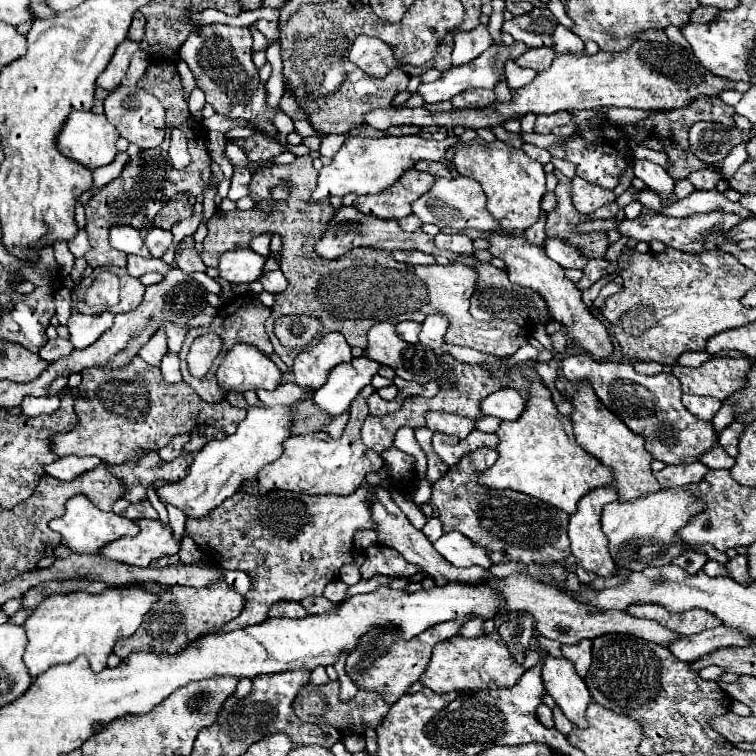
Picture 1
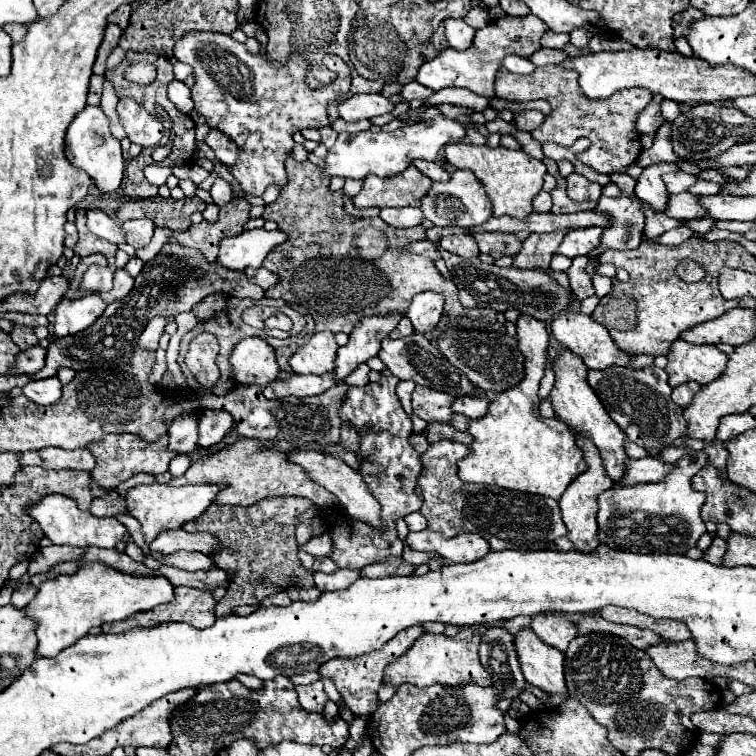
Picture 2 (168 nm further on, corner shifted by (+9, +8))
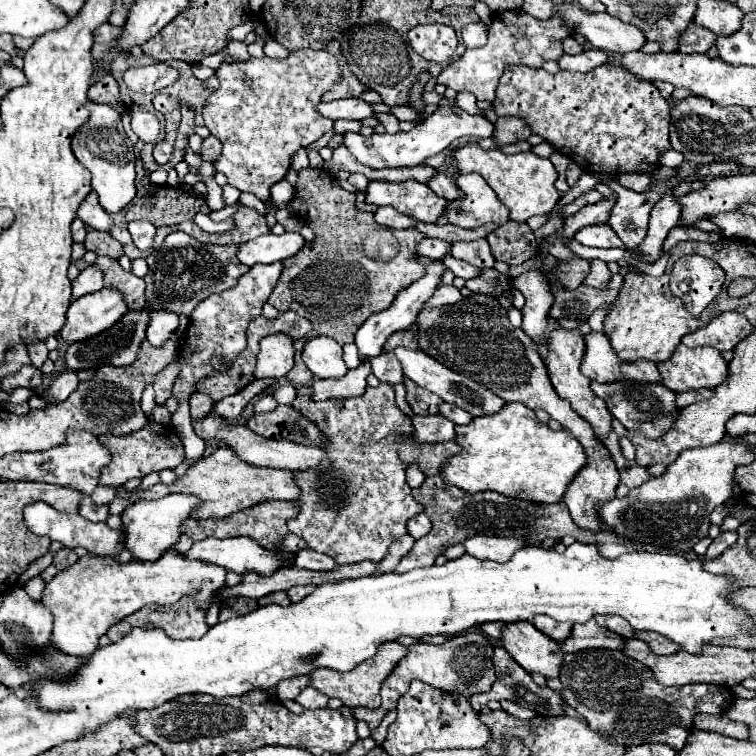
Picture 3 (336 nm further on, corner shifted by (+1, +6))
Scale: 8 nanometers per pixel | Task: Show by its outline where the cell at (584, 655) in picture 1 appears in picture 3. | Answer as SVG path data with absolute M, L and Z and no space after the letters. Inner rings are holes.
M538 615L536 619L532 619L532 623L544 633L548 635L550 639L554 639L556 643L562 643L570 637L572 633L572 623L560 623L560 621L554 621L554 619L548 619L544 615Z

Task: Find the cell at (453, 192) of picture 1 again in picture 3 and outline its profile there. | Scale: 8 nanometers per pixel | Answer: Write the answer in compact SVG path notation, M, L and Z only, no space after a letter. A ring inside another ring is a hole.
M462 175L462 191L464 197L450 201L444 209L444 217L448 219L448 223L476 229L484 223L504 225L508 221L508 209L500 203L482 175Z

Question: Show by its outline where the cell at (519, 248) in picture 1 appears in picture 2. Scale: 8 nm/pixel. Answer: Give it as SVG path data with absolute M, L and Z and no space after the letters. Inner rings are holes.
M566 311L560 313L554 321L552 321L552 333L554 337L568 347L570 351L578 353L582 357L582 361L586 363L588 369L608 369L612 365L620 365L620 367L628 367L634 359L634 355L624 353L622 349L616 347L616 343L612 341L608 329L596 321L592 321L592 317L582 315L582 313L574 313L574 311Z

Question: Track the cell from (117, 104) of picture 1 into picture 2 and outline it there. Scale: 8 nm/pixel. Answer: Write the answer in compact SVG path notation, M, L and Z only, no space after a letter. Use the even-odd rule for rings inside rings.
M122 99L118 103L118 115L132 143L142 147L154 147L164 135L164 125L156 121L140 103L134 99Z

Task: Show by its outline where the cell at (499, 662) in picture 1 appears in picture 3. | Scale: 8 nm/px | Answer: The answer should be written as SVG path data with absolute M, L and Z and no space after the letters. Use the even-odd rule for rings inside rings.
M468 631L464 635L450 637L442 645L430 645L430 643L416 643L408 647L408 655L394 667L394 671L388 675L388 679L382 683L382 707L376 711L370 709L354 709L354 717L362 719L368 723L368 727L374 731L382 717L396 707L398 699L408 691L410 683L414 679L420 679L432 687L438 687L442 691L450 693L460 693L460 695L474 695L474 693L486 693L490 691L496 673L492 667L492 641L478 633L478 631Z

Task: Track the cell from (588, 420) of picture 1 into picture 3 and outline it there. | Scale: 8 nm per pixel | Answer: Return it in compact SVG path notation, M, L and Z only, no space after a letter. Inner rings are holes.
M558 329L558 331L552 331L552 333L550 333L544 363L546 363L548 375L550 375L550 381L552 381L554 389L556 389L556 393L558 393L562 399L570 401L572 409L574 409L580 417L584 417L584 419L592 425L596 437L598 437L600 441L604 441L604 439L610 435L610 431L612 431L612 419L614 419L614 417L610 415L606 403L604 403L600 397L596 397L594 391L590 389L590 379L588 379L586 375L582 375L582 371L580 371L580 363L582 363L584 351L586 351L586 343L584 343L580 331L576 331L576 329L572 329L572 331L568 331L568 329Z

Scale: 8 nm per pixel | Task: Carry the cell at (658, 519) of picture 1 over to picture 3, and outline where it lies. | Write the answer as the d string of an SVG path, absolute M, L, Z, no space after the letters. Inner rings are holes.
M730 441L700 449L684 449L660 477L642 483L628 497L616 497L602 503L600 517L620 539L674 551L690 551L700 539L708 537L710 513L716 505L722 505L732 497L736 465L746 465L752 459L752 447L734 445Z

